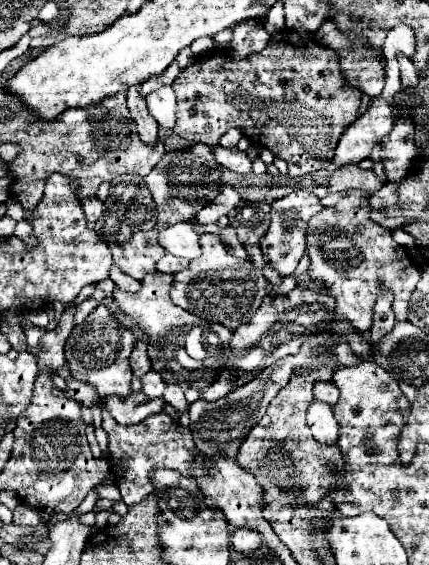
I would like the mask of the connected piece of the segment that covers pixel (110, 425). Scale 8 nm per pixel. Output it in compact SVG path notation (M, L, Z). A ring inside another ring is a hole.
M161 412L149 417L149 420L131 426L117 424L111 416L103 416L103 428L109 436L109 466L115 486L121 490L123 502L127 506L139 504L149 496L155 486L151 482L151 472L157 468L169 468L183 476L191 476L194 452L197 446L193 442L191 430L175 422L169 414Z

